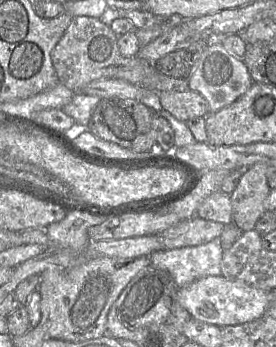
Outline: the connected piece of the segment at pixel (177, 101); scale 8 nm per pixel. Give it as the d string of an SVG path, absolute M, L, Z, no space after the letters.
M192 90L182 92L157 92L164 110L177 120L187 122L195 117L206 117L209 112L208 102L202 95Z

